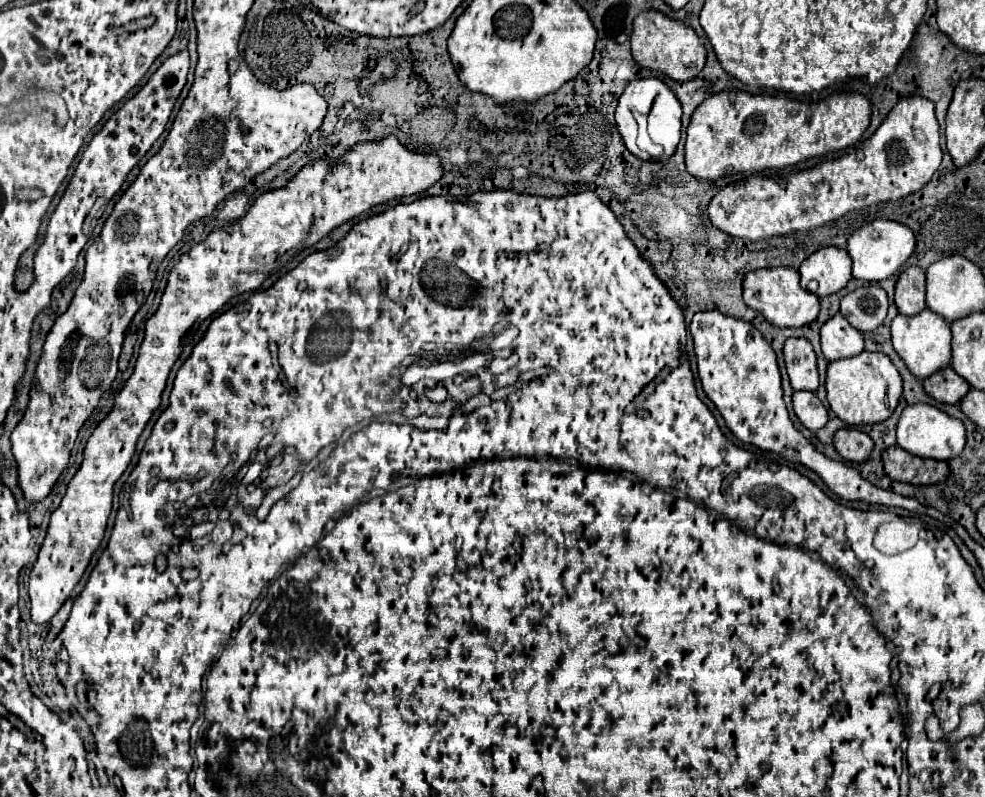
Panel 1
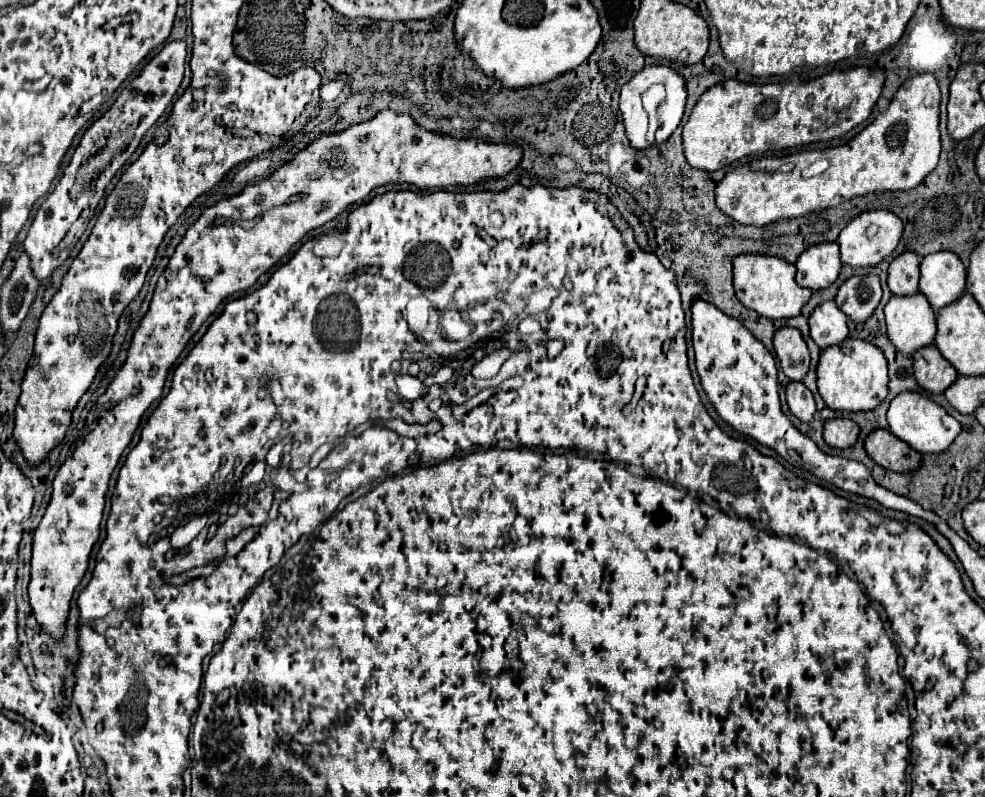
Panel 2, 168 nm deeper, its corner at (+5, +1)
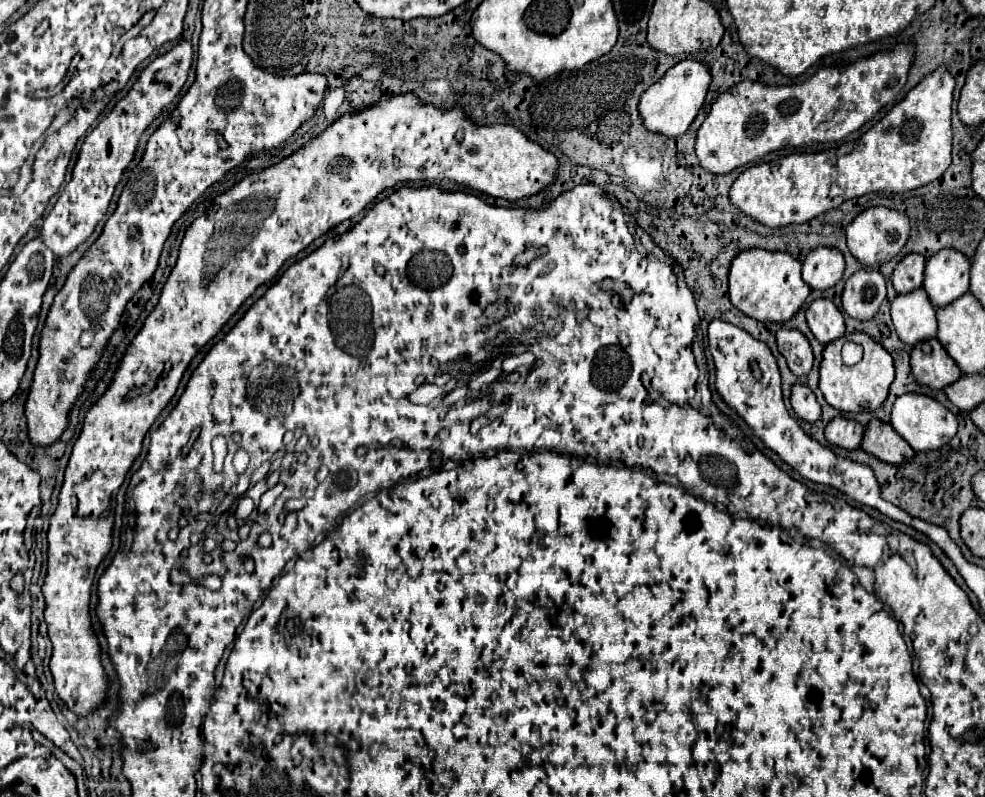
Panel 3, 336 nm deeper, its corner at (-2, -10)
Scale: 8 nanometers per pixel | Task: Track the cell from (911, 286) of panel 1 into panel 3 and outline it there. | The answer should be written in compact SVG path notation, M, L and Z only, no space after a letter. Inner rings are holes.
M908 253L906 257L902 257L892 273L894 289L898 293L910 293L910 291L922 287L924 267L926 267L926 259L918 253Z

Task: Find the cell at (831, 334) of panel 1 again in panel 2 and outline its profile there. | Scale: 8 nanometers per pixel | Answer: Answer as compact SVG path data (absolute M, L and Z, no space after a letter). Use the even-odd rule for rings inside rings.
M833 300L823 302L813 310L813 314L809 316L809 328L813 342L821 350L829 346L841 346L849 338L847 318L845 314L841 314Z

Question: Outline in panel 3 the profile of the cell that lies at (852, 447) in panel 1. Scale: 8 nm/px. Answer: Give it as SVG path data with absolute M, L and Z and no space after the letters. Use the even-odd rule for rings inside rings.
M834 417L826 429L826 439L832 445L844 447L844 449L858 449L860 441L862 441L862 433L864 427L860 423L856 423L854 419L844 419L844 417Z

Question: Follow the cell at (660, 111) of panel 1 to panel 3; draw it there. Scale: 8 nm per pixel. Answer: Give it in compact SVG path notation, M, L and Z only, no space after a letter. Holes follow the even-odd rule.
M684 59L672 69L666 71L666 75L654 83L640 99L640 115L644 119L644 125L656 133L664 133L668 137L678 137L686 133L690 123L696 119L698 111L704 105L708 87L712 83L712 73L708 65L696 59Z

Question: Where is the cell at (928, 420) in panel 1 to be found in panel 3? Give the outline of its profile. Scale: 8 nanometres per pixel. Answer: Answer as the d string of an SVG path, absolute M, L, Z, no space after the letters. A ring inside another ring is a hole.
M904 393L902 397L898 397L894 401L892 407L892 419L890 425L910 443L910 447L918 453L918 451L928 451L928 449L940 449L940 445L946 445L958 429L958 419L956 415L946 409L942 403L938 403L936 399L928 397L928 395L920 395L920 393Z

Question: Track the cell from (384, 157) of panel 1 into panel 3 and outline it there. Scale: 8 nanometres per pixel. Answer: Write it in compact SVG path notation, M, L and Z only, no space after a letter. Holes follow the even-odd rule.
M384 93L382 99L370 107L338 117L322 135L310 139L310 143L302 145L290 157L262 169L260 173L244 177L232 187L234 191L222 193L218 199L224 201L220 203L220 209L214 217L194 219L194 223L186 229L178 261L160 293L158 303L146 317L138 335L130 341L108 389L96 403L90 405L84 417L82 433L74 443L74 451L64 473L58 507L50 517L48 577L42 587L46 597L44 615L50 641L54 645L50 671L54 675L56 691L70 711L74 711L78 717L90 717L106 701L110 681L100 663L102 651L90 619L90 595L96 567L112 547L114 497L142 451L144 435L174 397L178 383L196 353L226 325L226 321L262 283L270 281L278 273L284 261L298 255L334 225L358 215L384 189L406 181L440 183L442 179L448 179L492 197L516 201L538 195L544 187L552 185L556 181L558 167L560 163L556 155L530 141L514 125L476 125L468 121L460 105L454 105L452 109L440 109L436 105L424 103L414 93ZM214 235L218 235L218 249L210 247L210 239Z

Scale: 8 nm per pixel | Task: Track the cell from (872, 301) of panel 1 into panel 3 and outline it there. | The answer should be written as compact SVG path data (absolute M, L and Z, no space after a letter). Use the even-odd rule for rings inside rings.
M858 271L844 285L842 307L850 317L866 321L876 313L884 297L886 281L880 271Z

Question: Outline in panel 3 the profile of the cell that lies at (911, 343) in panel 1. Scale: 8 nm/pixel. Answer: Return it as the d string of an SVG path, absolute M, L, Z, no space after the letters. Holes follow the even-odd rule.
M922 287L912 293L896 295L890 303L890 315L898 337L910 347L936 337L936 309Z

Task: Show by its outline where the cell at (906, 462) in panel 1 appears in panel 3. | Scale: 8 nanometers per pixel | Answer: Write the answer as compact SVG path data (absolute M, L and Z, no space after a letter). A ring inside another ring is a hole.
M872 419L866 425L860 447L866 453L876 455L878 459L886 463L894 463L894 465L902 465L904 461L914 457L912 447L892 429L892 425L878 419Z

